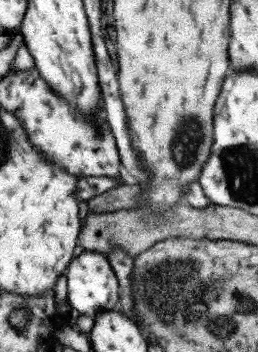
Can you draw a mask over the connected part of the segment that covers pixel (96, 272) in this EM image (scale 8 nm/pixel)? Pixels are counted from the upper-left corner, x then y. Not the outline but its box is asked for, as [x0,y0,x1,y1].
[66,250,120,316]

